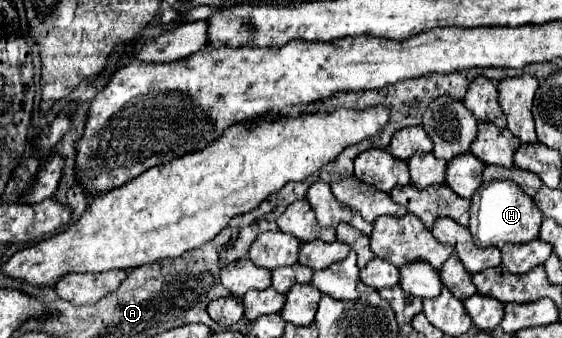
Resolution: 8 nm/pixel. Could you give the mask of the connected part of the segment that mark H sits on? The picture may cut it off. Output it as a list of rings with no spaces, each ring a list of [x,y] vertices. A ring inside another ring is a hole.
[[[492,180],[478,188],[470,198],[470,234],[476,246],[496,246],[502,248],[504,244],[524,244],[538,238],[542,212],[536,208],[534,200],[526,196],[516,184],[508,184],[508,180]]]

